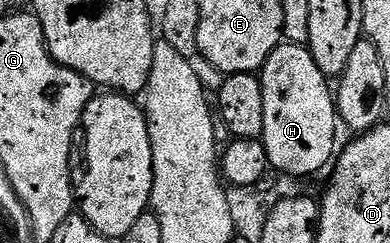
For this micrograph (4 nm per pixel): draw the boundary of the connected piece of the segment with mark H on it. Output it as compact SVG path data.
M285 41L279 43L262 66L260 78L264 89L264 129L261 141L266 146L270 167L283 171L286 175L314 175L322 170L325 172L336 155L334 142L338 139L340 120L331 80L320 69L320 65L316 65L309 46Z

